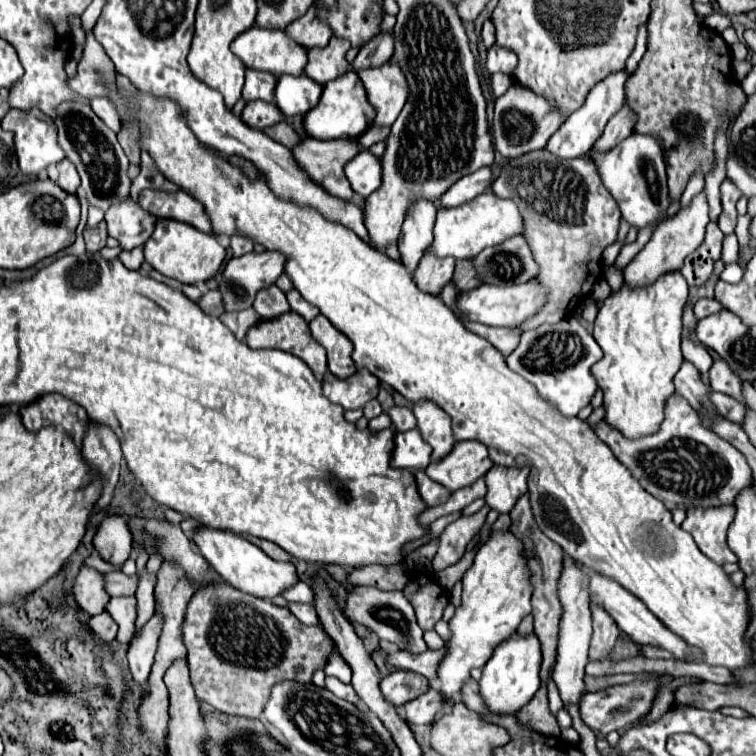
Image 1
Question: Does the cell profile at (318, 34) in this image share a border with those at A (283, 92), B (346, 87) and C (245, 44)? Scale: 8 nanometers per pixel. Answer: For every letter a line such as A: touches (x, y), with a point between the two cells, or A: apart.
A: apart
B: apart
C: touches (295, 41)

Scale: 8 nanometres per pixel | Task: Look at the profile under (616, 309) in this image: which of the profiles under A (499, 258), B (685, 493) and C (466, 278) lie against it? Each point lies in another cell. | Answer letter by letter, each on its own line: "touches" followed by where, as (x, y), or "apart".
A: apart
B: touches (642, 436)
C: apart

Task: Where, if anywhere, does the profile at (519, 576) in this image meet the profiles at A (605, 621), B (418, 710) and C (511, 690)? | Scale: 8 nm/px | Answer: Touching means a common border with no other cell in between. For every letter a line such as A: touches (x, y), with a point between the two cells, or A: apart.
A: apart
B: touches (442, 695)
C: touches (495, 647)

